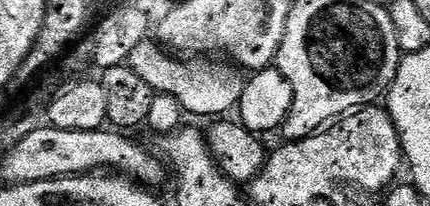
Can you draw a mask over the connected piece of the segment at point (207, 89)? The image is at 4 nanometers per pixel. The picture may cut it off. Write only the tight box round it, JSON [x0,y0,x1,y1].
[127,41,246,117]

